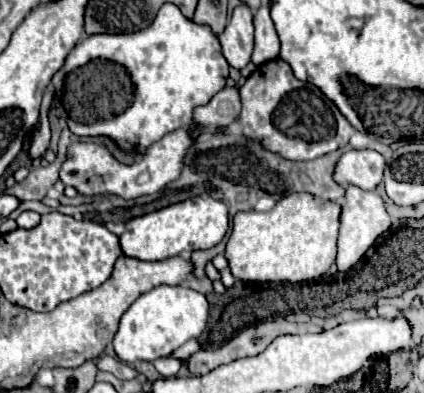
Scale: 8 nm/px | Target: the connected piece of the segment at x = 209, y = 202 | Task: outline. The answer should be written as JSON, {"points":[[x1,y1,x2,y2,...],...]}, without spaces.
{"points":[[209,196,189,198,179,204,171,204,157,212,131,218,125,224,125,232,121,234,121,250,129,258,157,262,171,256,179,256,181,252,205,250,219,244,227,232,229,218,227,218,227,204,213,200]]}

